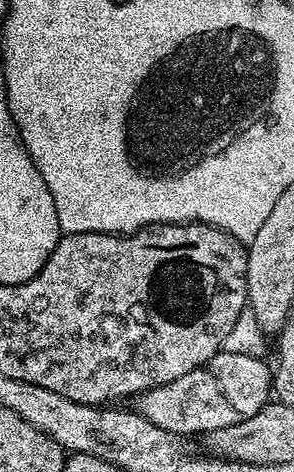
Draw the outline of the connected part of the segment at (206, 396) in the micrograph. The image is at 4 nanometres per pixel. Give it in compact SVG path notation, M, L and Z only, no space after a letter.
M221 350L206 365L193 369L169 384L136 395L133 406L136 413L153 420L159 428L180 437L206 434L217 428L239 424L255 416L270 401L273 392L273 372L260 357L233 354Z

